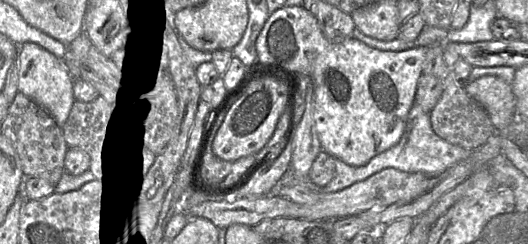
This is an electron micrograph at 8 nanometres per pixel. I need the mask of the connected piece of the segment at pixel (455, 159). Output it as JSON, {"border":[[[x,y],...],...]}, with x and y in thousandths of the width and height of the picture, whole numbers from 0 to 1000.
{"border":[[[786,418],[775,455],[765,545],[748,598],[716,631],[693,676],[682,684],[657,676],[650,660],[631,643],[634,717],[625,750],[616,766],[602,766],[581,730],[578,762],[595,787],[602,787],[602,799],[633,791],[693,738],[706,713],[731,689],[746,689],[771,709],[801,709],[811,721],[826,721],[839,709],[856,676],[886,648],[894,619],[896,615],[854,590],[833,566],[818,529],[814,467],[801,455],[795,430]]]}

